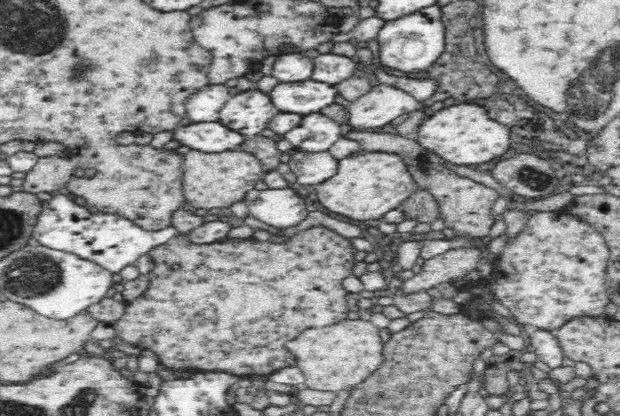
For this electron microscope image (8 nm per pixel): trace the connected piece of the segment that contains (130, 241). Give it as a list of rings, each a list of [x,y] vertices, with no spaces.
[[[59,194],[49,200],[34,226],[32,241],[75,254],[83,260],[98,264],[109,272],[118,273],[126,264],[135,263],[141,255],[158,244],[165,244],[179,235],[178,228],[167,226],[158,231],[149,231],[137,226],[129,219],[115,213],[91,213],[85,206],[77,205],[65,195]]]

